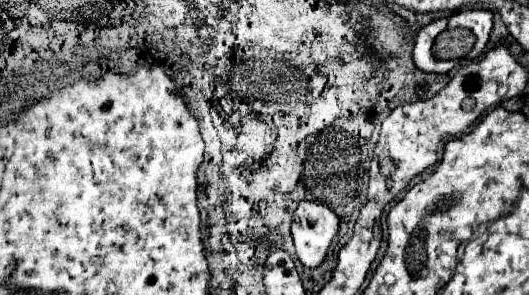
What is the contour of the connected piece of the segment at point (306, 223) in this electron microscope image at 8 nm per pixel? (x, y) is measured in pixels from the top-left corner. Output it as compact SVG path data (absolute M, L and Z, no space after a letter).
M300 201L292 217L292 239L304 267L318 267L338 233L338 215L326 205Z

